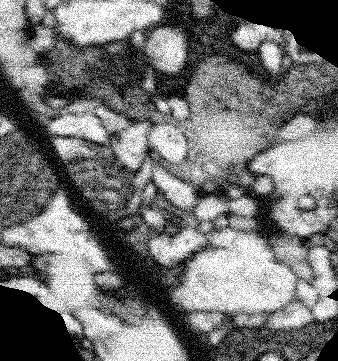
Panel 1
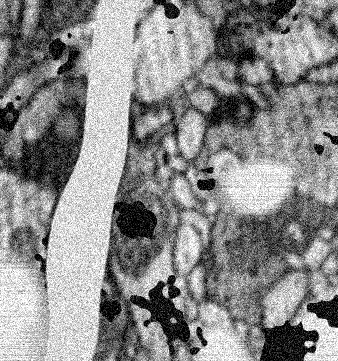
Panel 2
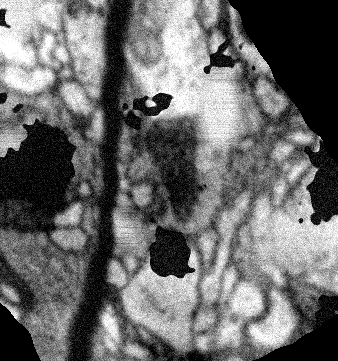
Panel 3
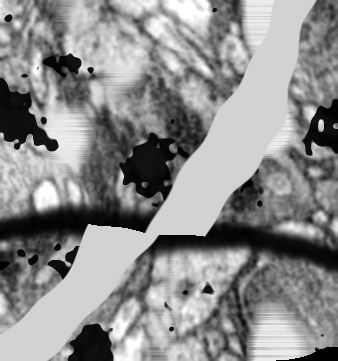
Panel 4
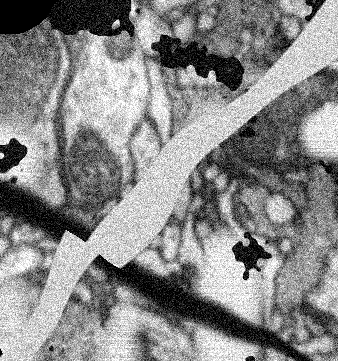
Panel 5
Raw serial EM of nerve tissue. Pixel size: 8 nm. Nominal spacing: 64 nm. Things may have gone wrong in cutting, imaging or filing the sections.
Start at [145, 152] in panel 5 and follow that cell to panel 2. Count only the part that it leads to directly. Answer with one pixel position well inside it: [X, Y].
[188, 249]

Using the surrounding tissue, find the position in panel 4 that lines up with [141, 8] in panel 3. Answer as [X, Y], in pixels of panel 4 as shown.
[303, 281]

